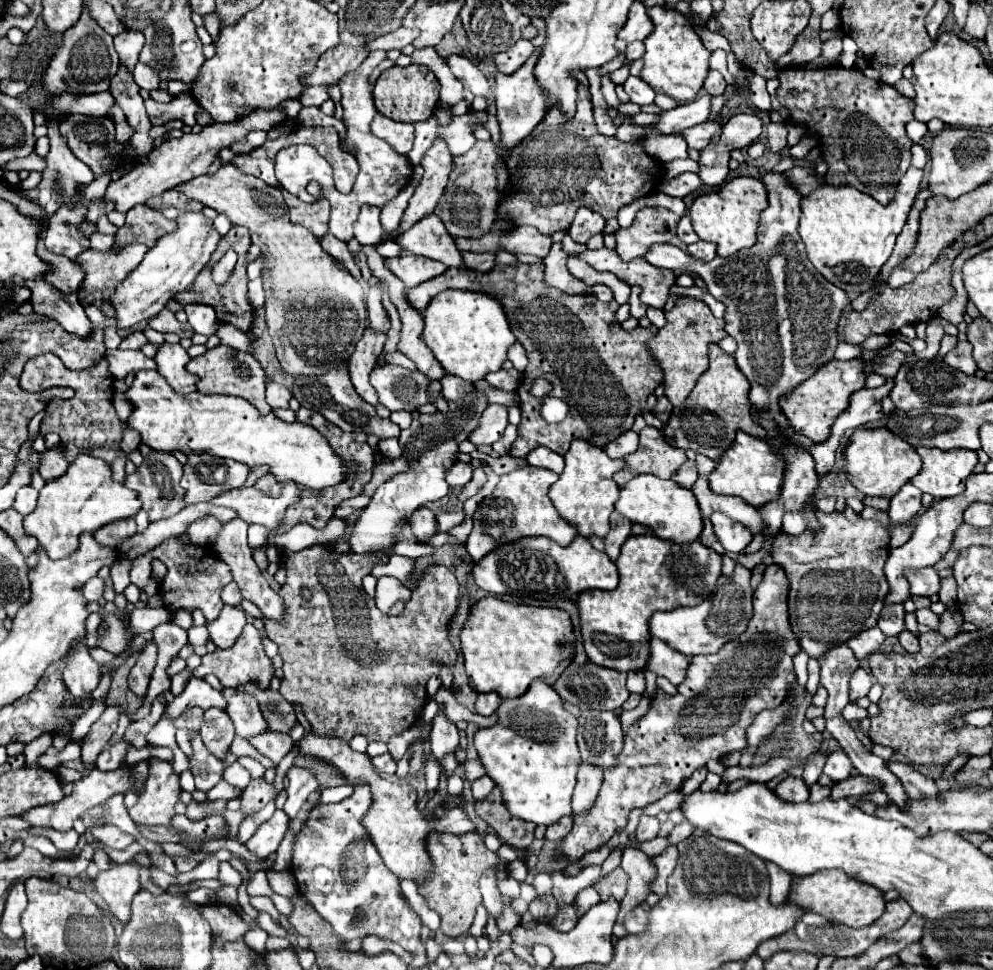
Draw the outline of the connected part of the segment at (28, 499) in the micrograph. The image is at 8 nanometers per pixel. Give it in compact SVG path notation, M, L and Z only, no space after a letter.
M31 485L21 487L21 489L17 491L17 495L15 495L13 509L15 509L17 513L21 513L23 517L27 517L35 507L37 507L37 491L35 491Z

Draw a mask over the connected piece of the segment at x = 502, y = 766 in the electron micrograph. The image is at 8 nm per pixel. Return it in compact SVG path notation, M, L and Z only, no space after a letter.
M533 681L525 695L515 699L505 699L497 709L499 723L489 729L479 729L475 735L477 753L487 769L487 775L501 787L507 809L511 815L531 821L535 825L553 825L561 817L573 813L571 797L577 782L577 772L581 763L577 744L577 718L563 709L561 697L555 689L543 681Z

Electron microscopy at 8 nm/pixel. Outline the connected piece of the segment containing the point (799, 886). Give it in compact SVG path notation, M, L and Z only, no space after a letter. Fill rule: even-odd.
M841 869L817 871L809 877L793 877L789 901L801 905L807 911L827 917L831 923L843 923L847 927L867 927L877 921L885 911L885 893L873 885L861 883Z

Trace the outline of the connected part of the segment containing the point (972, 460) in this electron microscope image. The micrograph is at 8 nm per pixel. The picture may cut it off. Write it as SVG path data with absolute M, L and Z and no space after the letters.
M925 449L917 451L923 459L923 467L919 475L911 479L911 483L923 491L933 495L935 499L955 497L961 491L965 491L965 481L973 473L973 467L977 465L977 453L969 449L953 449L953 451L941 451L941 449Z

